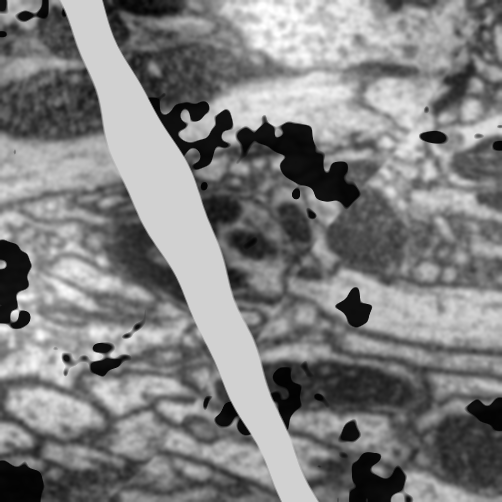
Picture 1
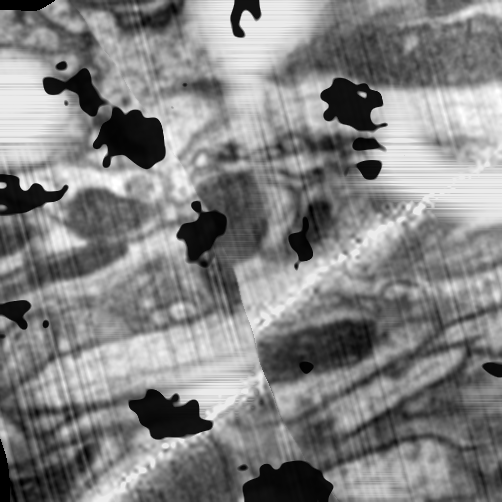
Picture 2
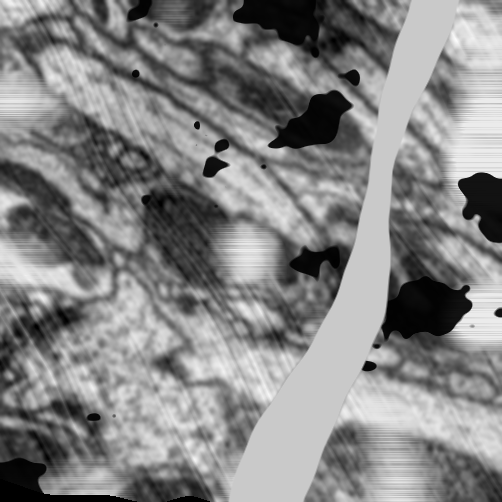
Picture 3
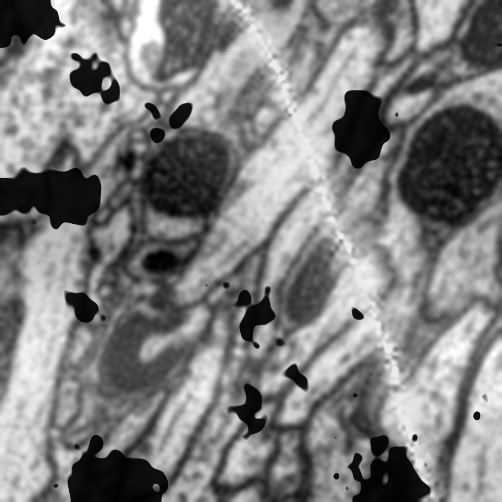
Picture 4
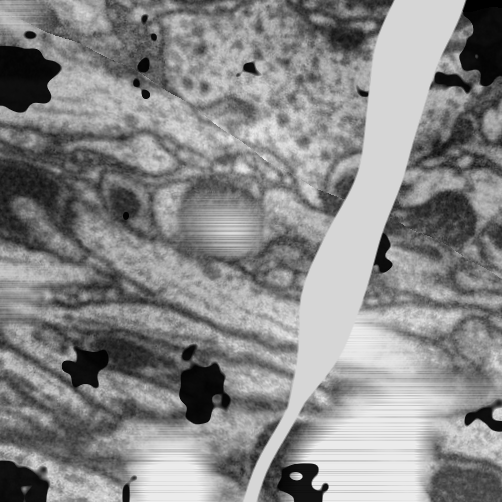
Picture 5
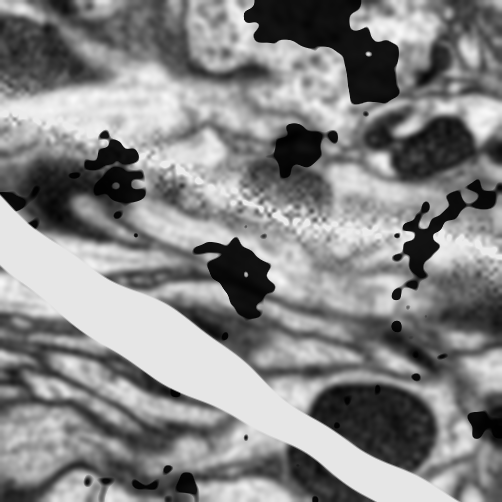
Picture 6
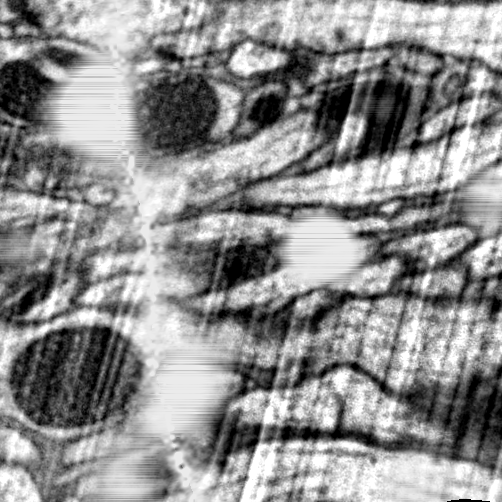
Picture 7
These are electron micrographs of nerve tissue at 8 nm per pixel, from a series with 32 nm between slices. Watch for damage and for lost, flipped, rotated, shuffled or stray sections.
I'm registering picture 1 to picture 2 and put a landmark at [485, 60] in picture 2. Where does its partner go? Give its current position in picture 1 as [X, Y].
[39, 116]

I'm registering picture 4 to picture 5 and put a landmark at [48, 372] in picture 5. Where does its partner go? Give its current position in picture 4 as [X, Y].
[313, 362]

